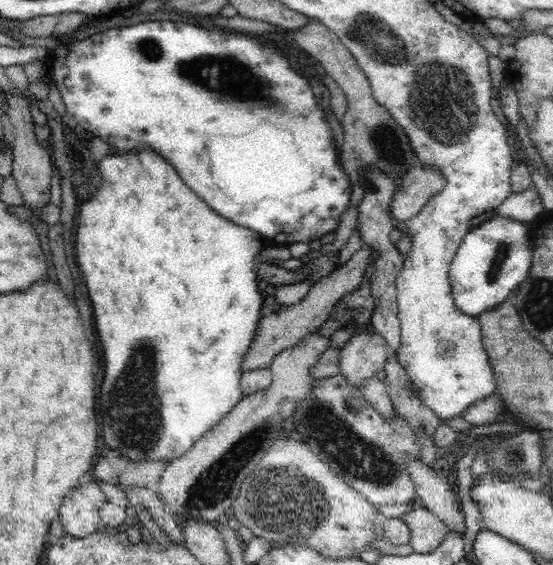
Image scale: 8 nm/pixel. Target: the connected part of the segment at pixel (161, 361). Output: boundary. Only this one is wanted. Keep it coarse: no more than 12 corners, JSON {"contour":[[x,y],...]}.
{"contour":[[153,149],[76,259],[102,438],[174,463],[243,398],[268,244]]}

